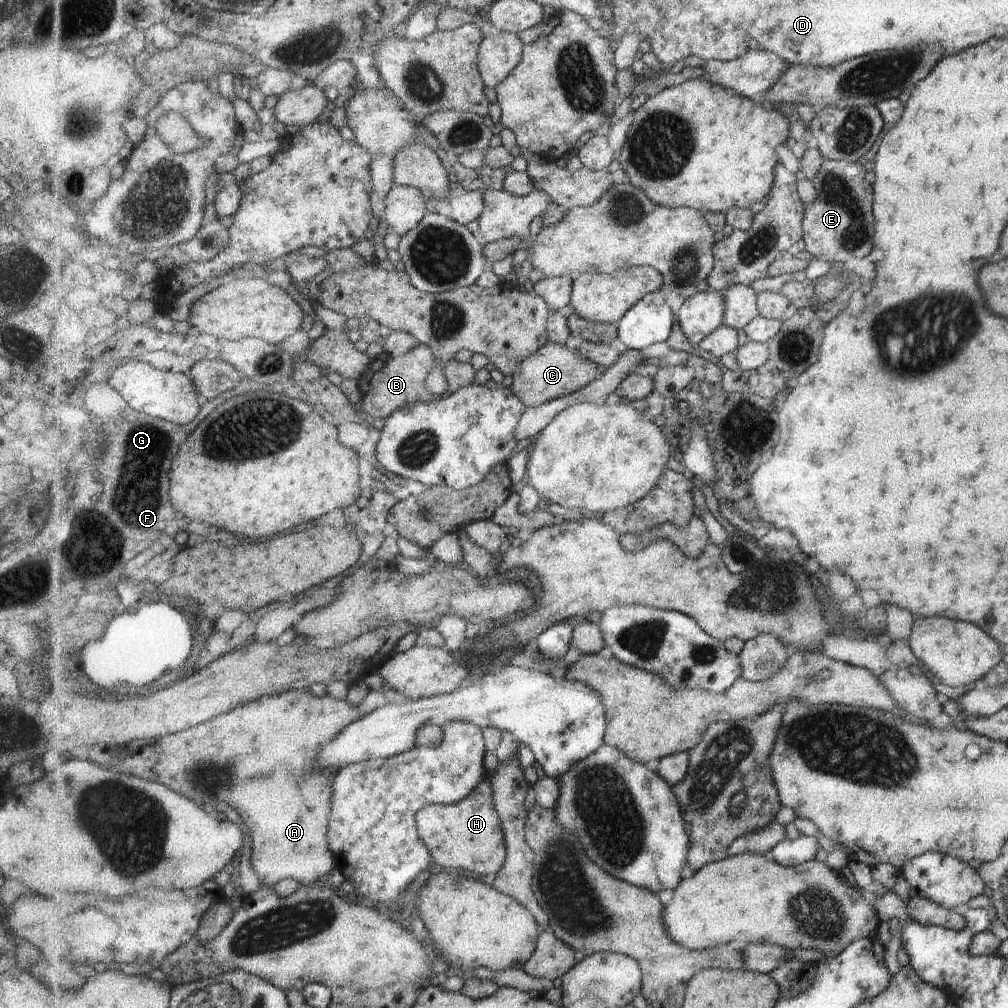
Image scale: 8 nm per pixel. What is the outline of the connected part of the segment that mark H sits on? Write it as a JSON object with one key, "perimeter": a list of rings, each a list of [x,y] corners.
{"perimeter":[[[491,780],[483,781],[465,800],[452,805],[429,805],[418,812],[418,835],[431,850],[435,866],[462,868],[480,876],[497,874],[506,864],[507,845],[494,801]]]}

